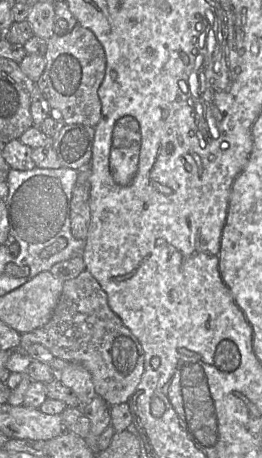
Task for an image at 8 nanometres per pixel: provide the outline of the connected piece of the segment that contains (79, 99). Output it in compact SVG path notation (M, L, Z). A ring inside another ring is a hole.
M79 23L68 33L47 40L45 69L37 81L50 107L50 116L65 124L95 127L101 118L102 104L98 96L106 71L105 50L96 36Z

